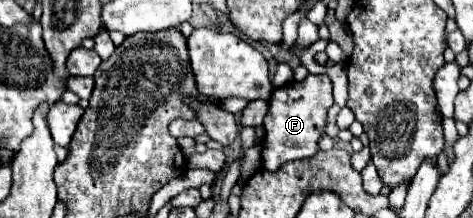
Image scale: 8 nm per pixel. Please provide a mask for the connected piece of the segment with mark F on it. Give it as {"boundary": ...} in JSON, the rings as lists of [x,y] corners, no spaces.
{"boundary":[[[308,75],[304,81],[290,81],[274,89],[268,101],[270,109],[264,117],[266,135],[262,139],[262,167],[278,171],[284,163],[312,157],[320,151],[318,141],[326,129],[326,113],[332,105],[332,81],[328,75]]]}

